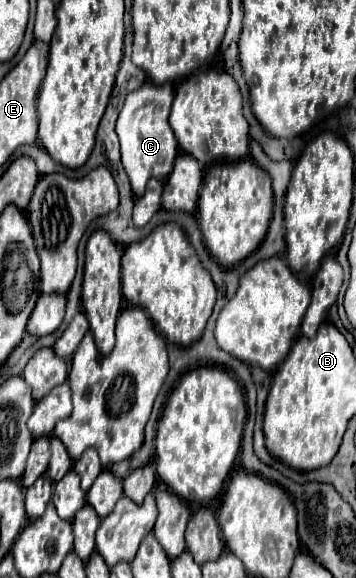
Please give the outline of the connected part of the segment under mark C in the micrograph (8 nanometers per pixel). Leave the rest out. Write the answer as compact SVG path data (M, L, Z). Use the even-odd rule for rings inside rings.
M151 81L143 83L139 89L125 97L123 109L117 119L117 135L121 141L121 163L131 181L131 189L137 197L145 193L145 185L151 177L167 179L173 169L173 159L177 155L177 139L169 127L169 107L173 103L173 85L155 85Z

